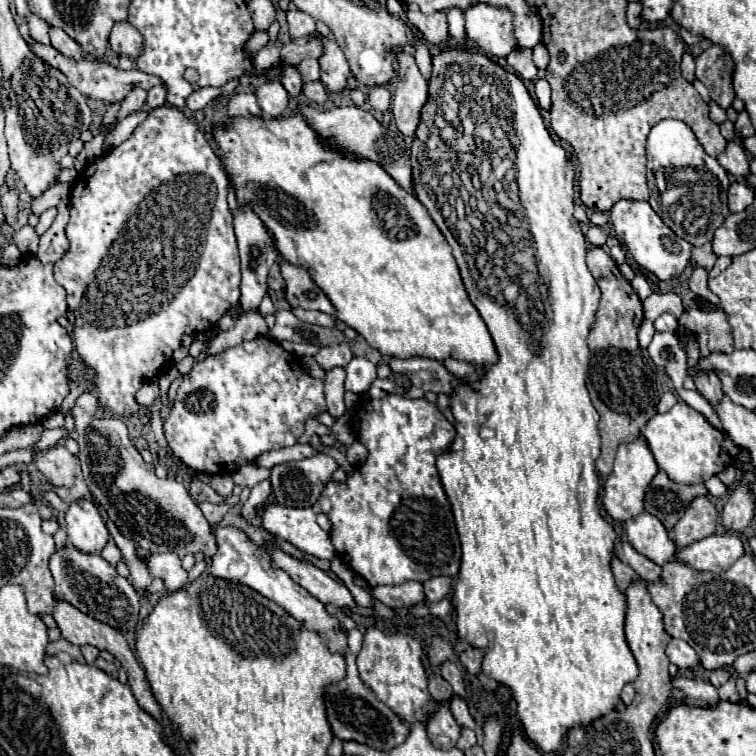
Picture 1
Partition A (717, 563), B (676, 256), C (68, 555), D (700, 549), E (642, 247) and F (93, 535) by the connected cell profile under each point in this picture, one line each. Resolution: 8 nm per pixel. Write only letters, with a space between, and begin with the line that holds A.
A D
B E
C
F

